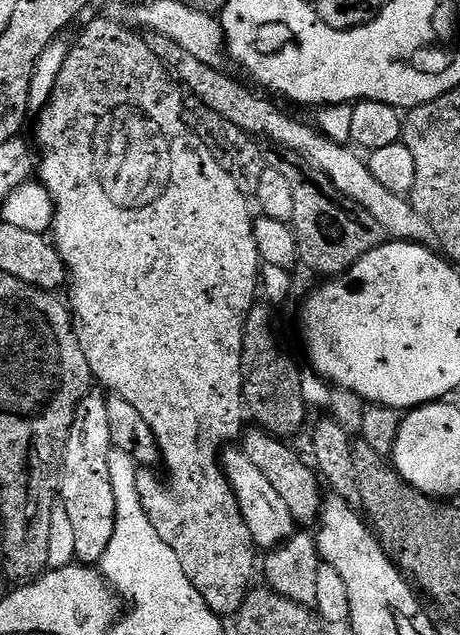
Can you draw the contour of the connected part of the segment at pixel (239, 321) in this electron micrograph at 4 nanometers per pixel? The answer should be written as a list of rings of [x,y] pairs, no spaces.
[[[91,20],[83,28],[79,41],[70,45],[65,62],[61,66],[61,74],[57,74],[57,86],[53,90],[51,100],[38,113],[39,116],[39,144],[43,147],[41,163],[37,168],[37,176],[44,188],[55,203],[55,221],[51,223],[50,235],[56,250],[61,254],[69,273],[69,311],[75,325],[75,333],[80,344],[83,345],[85,362],[89,362],[89,370],[96,381],[104,384],[102,387],[108,393],[125,398],[149,422],[149,430],[157,438],[157,446],[161,457],[162,467],[168,464],[175,468],[175,477],[169,480],[169,489],[164,486],[160,477],[151,480],[145,476],[145,468],[137,470],[137,494],[141,499],[141,506],[157,534],[177,554],[177,562],[181,562],[181,570],[185,570],[185,578],[193,582],[193,586],[205,598],[209,610],[213,610],[220,618],[238,617],[243,600],[247,597],[249,585],[252,583],[251,571],[257,568],[257,552],[249,552],[249,560],[241,560],[239,554],[233,556],[233,562],[223,554],[215,554],[215,550],[195,550],[193,542],[187,542],[187,534],[173,534],[175,520],[173,510],[175,503],[179,502],[179,512],[183,512],[183,520],[191,520],[195,528],[191,528],[191,536],[211,536],[211,540],[231,540],[231,544],[239,544],[243,550],[243,536],[239,532],[249,532],[245,525],[244,515],[240,512],[240,504],[235,498],[235,491],[223,473],[221,453],[231,440],[244,431],[243,416],[245,420],[245,405],[243,403],[243,375],[241,374],[241,354],[243,353],[243,335],[245,334],[245,318],[249,310],[257,302],[256,294],[261,288],[260,267],[261,261],[257,250],[255,237],[255,220],[251,216],[252,205],[248,197],[237,190],[237,182],[221,170],[221,162],[209,154],[205,142],[193,134],[193,130],[183,119],[184,93],[174,76],[167,71],[167,67],[159,61],[157,54],[149,50],[146,39],[133,31],[130,27],[118,24],[115,20]]]

